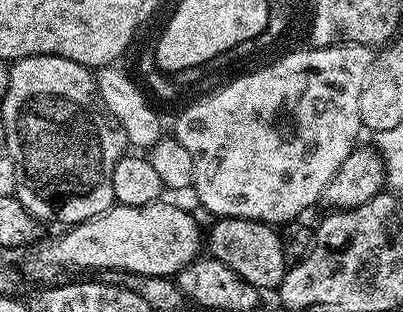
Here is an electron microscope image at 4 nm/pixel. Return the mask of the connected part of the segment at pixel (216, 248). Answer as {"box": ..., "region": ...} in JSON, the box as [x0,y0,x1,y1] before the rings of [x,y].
{"box":[205,217,289,291],"region":[[[220,217],[212,220],[211,234],[206,234],[205,245],[209,248],[210,256],[217,258],[221,263],[225,263],[225,267],[233,267],[233,271],[237,271],[237,275],[241,275],[249,283],[253,283],[253,287],[257,287],[260,291],[278,290],[279,284],[283,282],[283,276],[287,274],[289,262],[285,251],[283,250],[283,238],[272,226],[266,221],[246,221],[244,217]]]}

